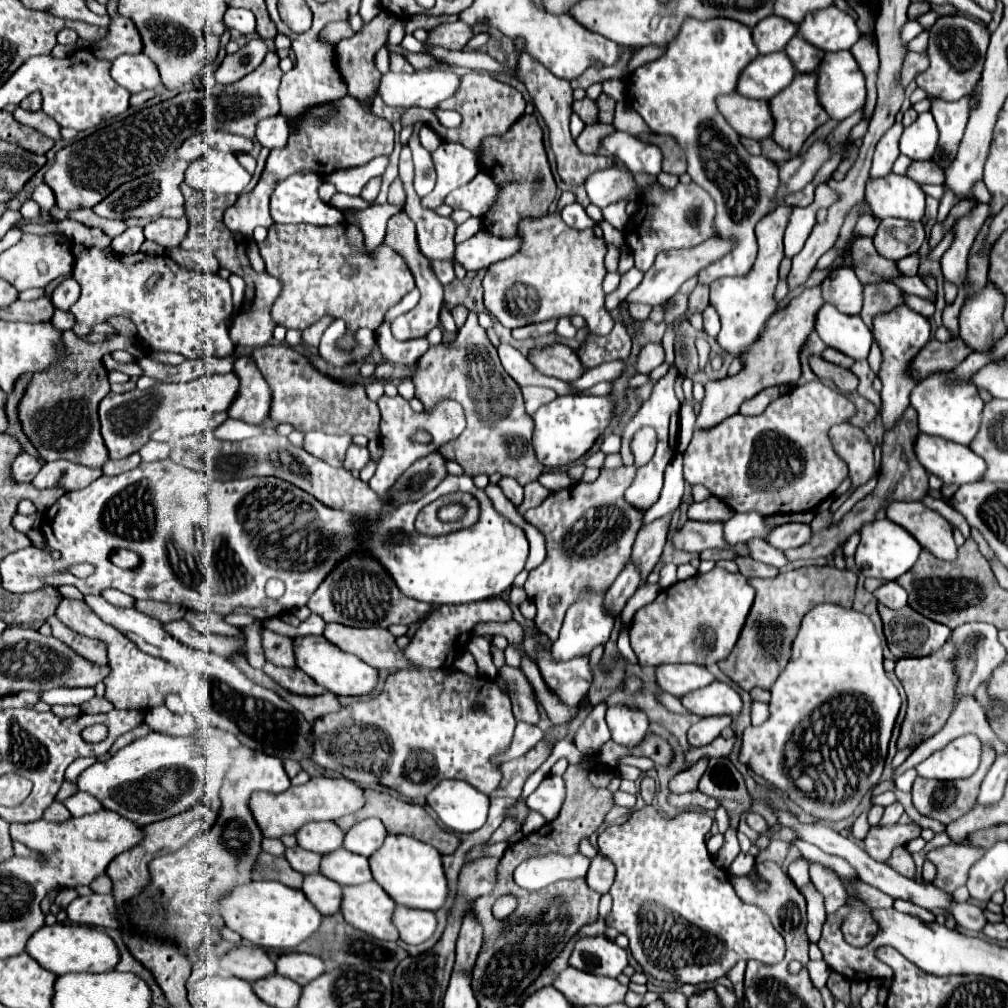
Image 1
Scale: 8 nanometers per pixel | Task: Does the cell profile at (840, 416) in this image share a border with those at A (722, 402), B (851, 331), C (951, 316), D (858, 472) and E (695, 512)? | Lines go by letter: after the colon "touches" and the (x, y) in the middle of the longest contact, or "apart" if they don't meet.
A: touches (717, 425)
B: apart
C: apart
D: touches (834, 447)
E: touches (723, 502)

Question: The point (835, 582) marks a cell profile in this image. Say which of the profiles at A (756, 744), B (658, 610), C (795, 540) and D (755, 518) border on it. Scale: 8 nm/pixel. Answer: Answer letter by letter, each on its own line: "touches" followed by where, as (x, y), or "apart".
A: touches (799, 630)
B: touches (744, 622)
C: apart
D: apart

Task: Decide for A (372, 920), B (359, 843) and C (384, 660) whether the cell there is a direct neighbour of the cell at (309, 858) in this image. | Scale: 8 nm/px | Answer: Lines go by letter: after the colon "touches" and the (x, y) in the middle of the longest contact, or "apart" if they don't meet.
A: apart
B: apart
C: apart

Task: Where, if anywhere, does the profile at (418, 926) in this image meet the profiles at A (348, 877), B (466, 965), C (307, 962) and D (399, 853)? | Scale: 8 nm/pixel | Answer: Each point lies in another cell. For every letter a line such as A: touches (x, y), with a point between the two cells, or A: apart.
A: apart
B: apart
C: apart
D: touches (416, 908)

